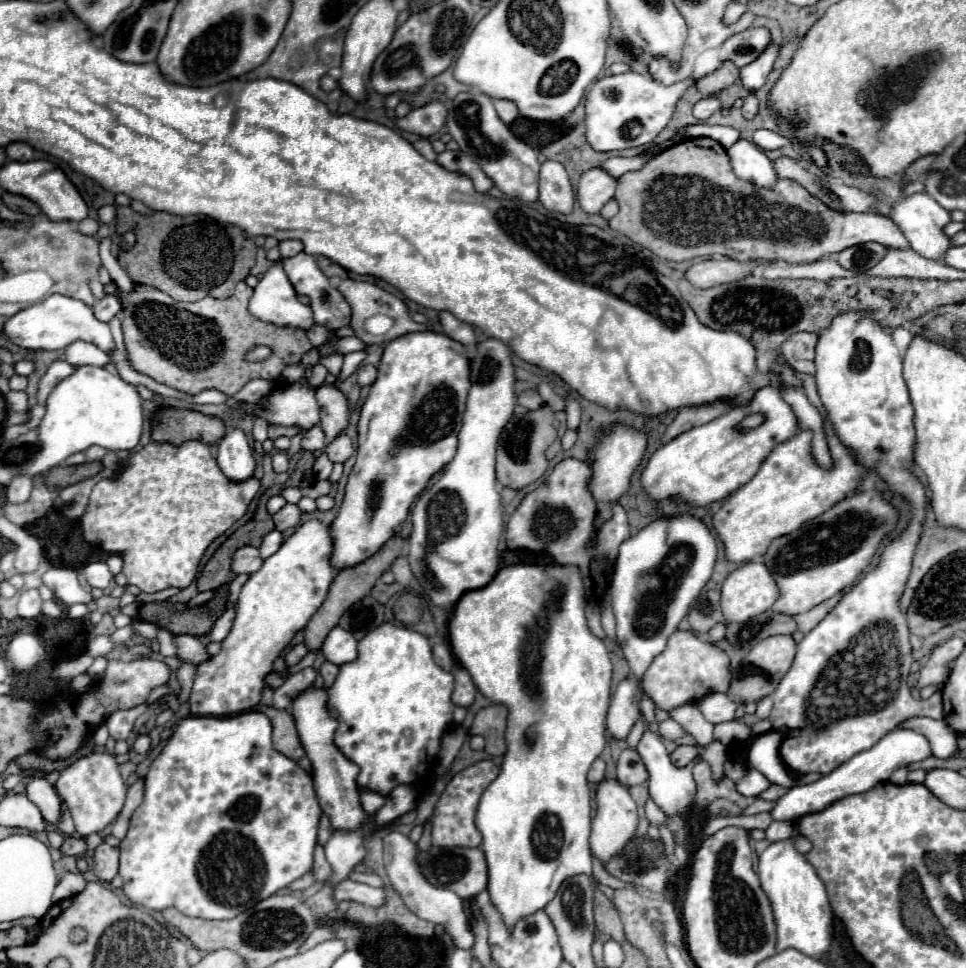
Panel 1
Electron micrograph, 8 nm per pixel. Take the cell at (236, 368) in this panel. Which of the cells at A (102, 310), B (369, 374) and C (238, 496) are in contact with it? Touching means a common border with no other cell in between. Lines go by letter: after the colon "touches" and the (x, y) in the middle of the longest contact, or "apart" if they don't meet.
A: touches (116, 300)
B: apart
C: apart

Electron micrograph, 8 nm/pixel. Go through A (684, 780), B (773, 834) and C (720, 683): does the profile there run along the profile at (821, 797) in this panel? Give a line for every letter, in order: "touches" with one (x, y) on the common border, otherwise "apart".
A: apart
B: touches (783, 820)
C: apart

